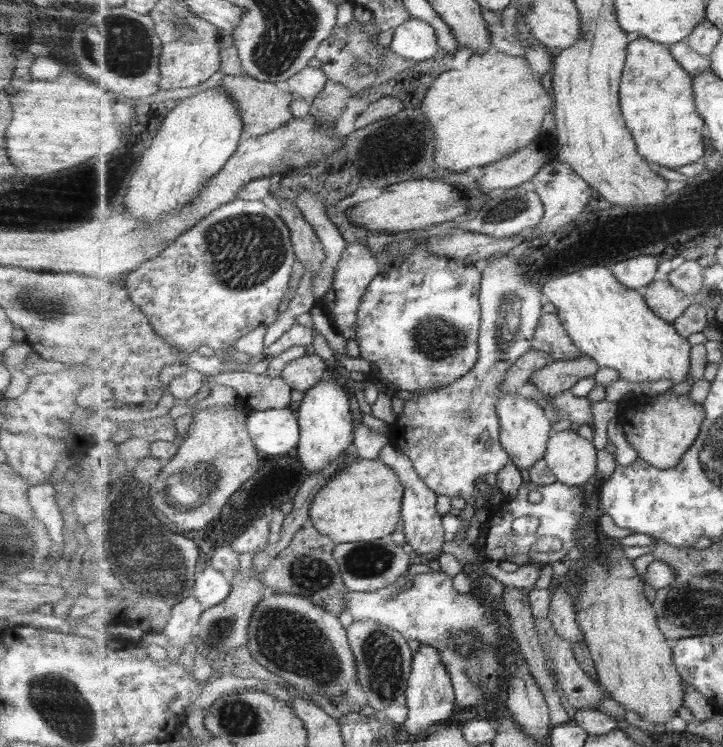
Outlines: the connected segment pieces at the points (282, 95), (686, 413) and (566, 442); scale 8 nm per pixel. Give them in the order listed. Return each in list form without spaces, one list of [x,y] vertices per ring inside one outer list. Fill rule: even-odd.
[[[246,73],[244,75],[224,75],[221,84],[217,87],[223,89],[223,91],[229,91],[233,95],[245,123],[244,131],[250,133],[253,137],[267,134],[269,131],[276,131],[294,118],[292,102],[295,96],[285,86],[263,82]]]
[[[669,390],[661,396],[651,396],[650,398],[640,399],[635,408],[627,408],[625,414],[619,413],[619,418],[623,418],[625,435],[627,441],[637,450],[641,459],[649,464],[661,469],[675,468],[681,462],[683,455],[689,451],[697,438],[701,434],[702,424],[705,422],[706,412],[703,404],[695,403],[689,394],[675,394]]]
[[[558,428],[548,440],[544,458],[559,482],[589,488],[597,474],[597,448],[577,431]]]

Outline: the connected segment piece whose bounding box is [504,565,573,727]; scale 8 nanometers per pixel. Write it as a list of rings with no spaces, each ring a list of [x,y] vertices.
[[[546,565],[540,569],[538,579],[533,583],[531,588],[521,589],[509,588],[509,586],[505,587],[504,610],[508,616],[507,622],[511,628],[511,634],[513,634],[513,638],[519,644],[520,651],[526,659],[526,662],[529,664],[529,668],[531,668],[531,672],[536,678],[540,690],[546,697],[546,702],[548,703],[552,717],[552,727],[557,727],[563,724],[572,723],[573,721],[571,720],[571,716],[567,714],[567,710],[565,710],[563,702],[561,702],[561,696],[555,692],[555,685],[557,685],[555,679],[548,672],[547,668],[545,668],[545,652],[541,646],[539,631],[537,631],[537,621],[535,621],[536,616],[532,613],[532,608],[529,600],[529,594],[531,594],[531,590],[535,588],[547,589],[548,587],[552,586],[553,582],[555,582],[555,578],[551,573],[551,566]]]

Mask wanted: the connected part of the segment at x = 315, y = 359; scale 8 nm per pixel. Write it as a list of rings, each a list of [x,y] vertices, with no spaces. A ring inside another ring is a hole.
[[[313,353],[290,363],[285,367],[281,376],[293,389],[305,393],[317,383],[320,383],[329,372],[325,360]]]

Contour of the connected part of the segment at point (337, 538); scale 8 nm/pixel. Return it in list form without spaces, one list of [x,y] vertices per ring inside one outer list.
[[[356,458],[327,482],[311,504],[310,524],[339,544],[371,542],[397,530],[402,520],[405,486],[393,467],[381,459]]]

